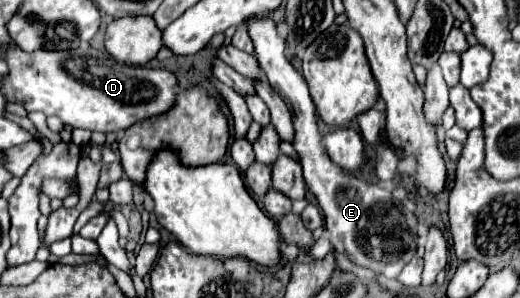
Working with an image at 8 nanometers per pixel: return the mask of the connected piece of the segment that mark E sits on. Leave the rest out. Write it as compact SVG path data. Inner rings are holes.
M269 17L249 19L249 35L255 45L259 65L269 79L269 85L281 93L281 99L289 105L295 123L295 151L301 157L303 177L309 191L317 197L319 207L325 215L325 229L331 233L331 245L339 253L347 253L349 259L373 273L385 277L397 277L401 269L411 261L417 247L417 217L397 199L393 193L381 189L379 185L369 185L357 177L345 175L327 157L321 135L317 129L315 105L309 97L307 83L301 73L297 73L291 61L285 57L283 41L277 35L275 23Z

